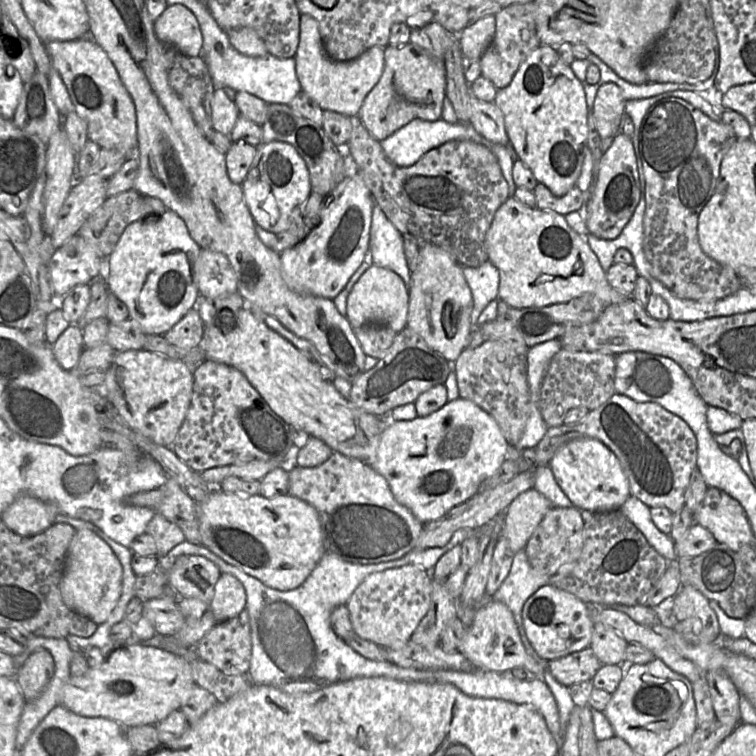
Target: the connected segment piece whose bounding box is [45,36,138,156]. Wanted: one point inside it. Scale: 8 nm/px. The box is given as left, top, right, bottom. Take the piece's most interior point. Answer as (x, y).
(97, 93)

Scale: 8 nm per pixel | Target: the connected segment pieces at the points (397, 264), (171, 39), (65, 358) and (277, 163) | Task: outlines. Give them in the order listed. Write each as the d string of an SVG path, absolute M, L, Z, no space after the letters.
M375 204L372 210L368 258L372 264L395 272L408 288L411 271L404 253L404 237Z
M172 4L154 21L157 38L188 56L201 56L203 36L195 14L183 4Z
M69 325L51 347L57 362L64 370L74 369L84 349L82 329Z
M280 141L262 143L257 147L241 187L254 222L274 234L288 227L293 215L305 204L312 192L305 161L292 145Z

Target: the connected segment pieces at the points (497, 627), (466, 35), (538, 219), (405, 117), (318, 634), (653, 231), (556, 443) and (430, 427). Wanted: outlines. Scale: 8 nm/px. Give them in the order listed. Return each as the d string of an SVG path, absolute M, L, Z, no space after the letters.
M500 601L489 602L476 611L471 625L463 635L459 652L473 664L475 669L504 672L523 667L539 679L542 679L548 671L545 660L533 659L526 652L512 611Z
M495 15L486 16L464 28L459 34L459 45L463 57L480 60L492 42L496 31Z
M509 197L494 215L485 246L488 261L499 271L498 300L503 300L510 308L544 307L565 303L584 294L594 294L606 305L632 298L610 286L606 272L588 243L567 224L564 215L552 210L529 208Z
M411 43L403 46L387 45L384 50L384 69L378 83L365 97L359 110L359 118L371 136L378 142L415 119L434 122L441 119L446 98L446 76L443 58L437 58L425 49Z
M486 523L483 526L477 527L477 528L462 528L457 530L456 532L454 532L454 534L452 535L452 537L450 538L450 540L448 541L448 543L442 547L434 547L434 548L428 548L425 549L423 551L416 551L416 550L411 550L408 553L406 553L404 556L398 558L398 559L394 559L394 560L390 560L390 561L386 561L386 562L380 562L380 563L376 563L376 564L355 564L355 563L349 563L349 562L345 562L343 560L341 560L337 555L333 554L333 553L327 553L325 552L323 554L323 556L321 557L320 561L318 562L318 564L316 565L316 567L314 568L314 570L311 572L311 574L307 577L307 579L297 588L293 589L293 590L288 590L288 591L281 591L281 590L277 590L277 589L273 589L270 588L268 586L266 586L265 584L263 584L260 580L258 580L257 578L245 573L244 571L242 571L241 569L239 569L238 567L227 563L226 561L224 561L222 558L220 558L219 556L217 556L216 554L214 554L209 548L207 548L206 546L204 546L203 544L194 544L191 543L187 540L183 541L182 543L176 545L172 550L170 550L166 555L163 556L159 556L158 557L158 563L156 566L156 572L159 573L160 575L162 575L163 577L167 578L169 577L169 574L177 560L177 558L179 556L183 556L183 555L200 555L200 556L204 556L207 559L211 560L213 563L215 563L220 571L222 573L229 573L234 575L244 586L245 591L246 591L246 595L247 595L247 603L246 603L246 609L248 611L248 615L249 615L249 620L250 620L250 627L251 627L251 640L252 640L252 656L251 656L251 662L250 662L250 667L248 670L248 676L250 678L250 680L254 683L254 684L259 684L259 685L270 685L270 686L274 686L276 688L279 688L280 690L287 692L287 693L310 693L310 692L314 692L326 687L329 687L331 685L335 685L337 683L342 683L342 682L346 682L352 679L356 679L356 678L375 678L375 677L388 677L388 676L382 676L383 670L390 670L390 666L395 668L395 669L399 669L399 670L403 670L403 671L414 671L414 670L421 670L421 669L413 669L413 668L402 668L399 667L389 661L373 661L370 659L367 659L363 656L361 656L360 654L358 654L356 651L353 650L352 647L350 647L344 640L340 639L335 632L333 631L333 629L331 628L330 625L330 614L332 612L332 610L341 605L341 604L346 604L346 602L348 601L348 599L351 597L351 595L353 594L353 592L355 591L355 589L359 586L359 584L370 574L373 574L375 572L380 572L380 571L384 571L386 569L392 569L392 568L396 568L396 567L400 567L400 566L404 566L404 565L408 565L408 564L413 564L422 568L425 568L427 570L432 569L434 567L434 565L437 563L437 561L439 560L439 558L445 554L447 551L451 550L454 546L458 545L458 544L462 544L463 541L465 539L467 539L470 536L477 536L478 538L482 535L485 534L486 532L492 532L493 527L491 527L491 524Z
M667 92L645 99L626 100L624 104L624 112L631 118L634 125L632 142L636 156L641 162L645 178L646 208L643 227L643 251L645 258L651 268L652 275L679 298L710 301L723 299L734 294L741 289L739 276L731 268L716 262L701 250L697 233L699 214L714 193L720 173L722 159L731 145L738 139L733 129L729 125L724 124L722 121L713 121L699 109L680 98L667 97Z
M615 393L605 403L574 424L548 427L538 443L535 464L549 466L555 452L569 441L593 438L605 444L617 457L627 476L630 494L644 504L678 512L685 506L685 494L697 462L697 441L688 424L657 403L636 402Z
M458 398L425 417L388 422L381 433L371 467L386 479L396 501L425 524L440 518L480 491L483 482L493 476L508 457L510 449L492 416L474 402Z

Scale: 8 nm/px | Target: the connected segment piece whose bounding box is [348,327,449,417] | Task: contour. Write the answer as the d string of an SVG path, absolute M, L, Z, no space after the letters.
M409 327L397 332L384 357L353 382L348 400L371 414L388 416L390 411L416 398L431 387L443 384L449 374L449 363L430 348L425 340Z

